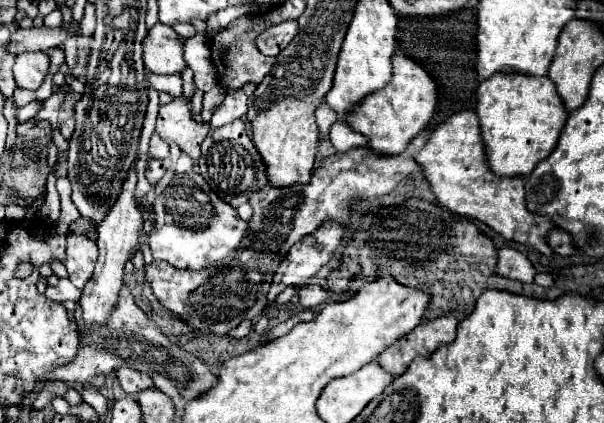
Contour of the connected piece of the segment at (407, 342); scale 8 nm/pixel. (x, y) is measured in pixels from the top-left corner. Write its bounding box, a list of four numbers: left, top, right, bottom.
[378,315,458,377]

